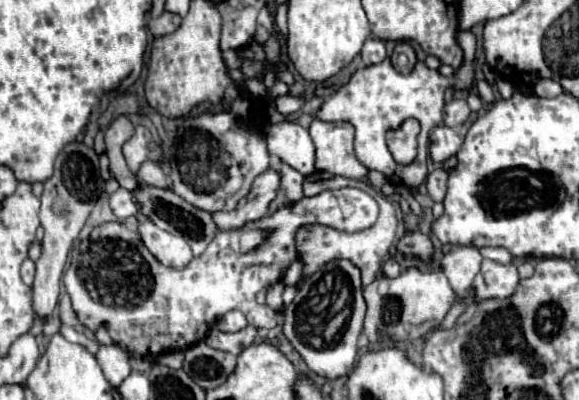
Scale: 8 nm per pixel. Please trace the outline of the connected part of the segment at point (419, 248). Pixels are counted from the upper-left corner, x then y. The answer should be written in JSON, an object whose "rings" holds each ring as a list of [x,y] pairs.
{"rings":[[[408,232],[408,234],[400,240],[398,250],[404,252],[404,254],[418,256],[418,258],[422,258],[422,260],[430,260],[434,248],[432,248],[432,240],[430,240],[426,234]]]}

